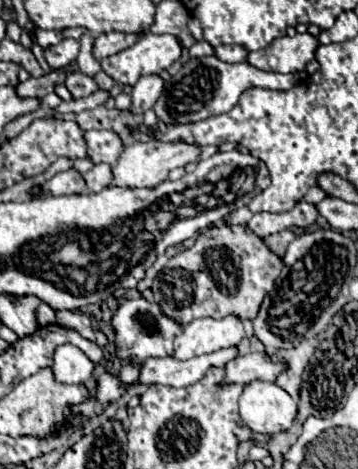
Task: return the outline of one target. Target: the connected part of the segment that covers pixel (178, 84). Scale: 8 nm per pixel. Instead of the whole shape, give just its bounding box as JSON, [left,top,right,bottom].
[153,55,307,125]

